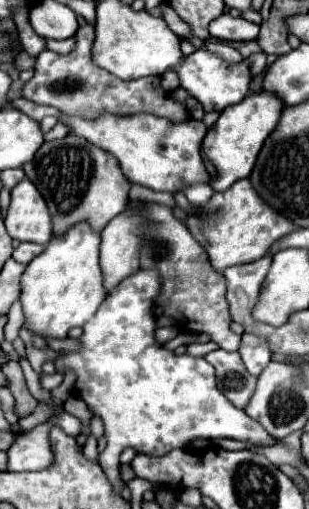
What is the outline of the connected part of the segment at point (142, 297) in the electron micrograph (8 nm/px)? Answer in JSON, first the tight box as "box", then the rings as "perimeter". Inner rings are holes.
{"box":[54,269,276,489],"perimeter":[[[138,269],[130,277],[122,279],[120,285],[116,285],[102,305],[98,307],[96,315],[90,319],[90,323],[84,325],[84,333],[78,339],[80,349],[72,353],[64,353],[62,357],[54,359],[56,371],[66,373],[72,371],[76,379],[76,395],[88,405],[90,413],[102,419],[104,433],[106,433],[106,449],[102,453],[102,469],[108,475],[110,483],[118,489],[118,457],[126,447],[136,449],[136,453],[144,455],[166,455],[170,449],[186,447],[192,439],[238,439],[238,441],[254,441],[254,443],[266,443],[274,445],[276,439],[270,439],[262,425],[258,421],[246,417],[246,413],[238,407],[234,407],[218,389],[214,379],[214,367],[208,365],[208,361],[200,357],[190,355],[174,355],[174,351],[164,349],[154,337],[156,331],[156,319],[152,315],[154,299],[158,297],[162,289],[162,277],[156,269]]]}

